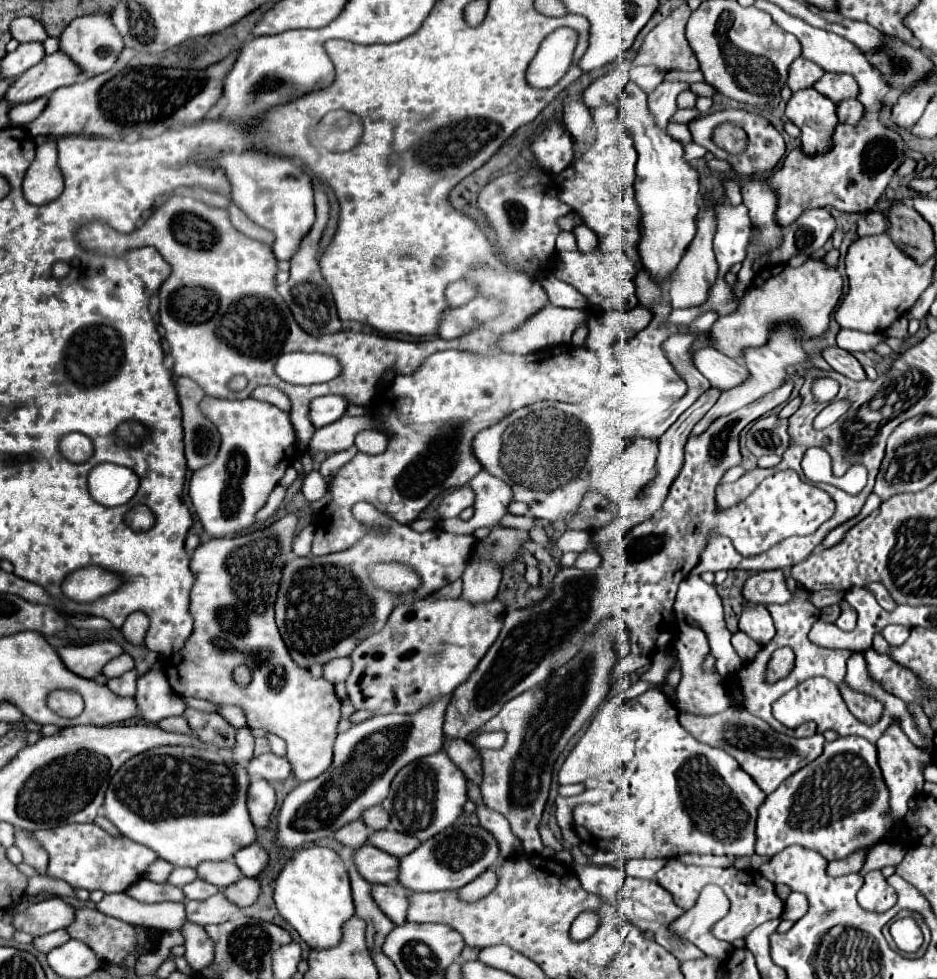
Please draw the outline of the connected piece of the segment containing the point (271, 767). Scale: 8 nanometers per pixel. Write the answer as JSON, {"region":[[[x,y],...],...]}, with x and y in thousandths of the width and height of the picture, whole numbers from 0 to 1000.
{"region":[[[287,768],[287,770],[274,772],[266,778],[264,780],[264,791],[268,795],[281,795],[285,799],[304,797],[304,795],[311,793],[311,780],[306,778],[306,774],[300,774],[291,768]]]}

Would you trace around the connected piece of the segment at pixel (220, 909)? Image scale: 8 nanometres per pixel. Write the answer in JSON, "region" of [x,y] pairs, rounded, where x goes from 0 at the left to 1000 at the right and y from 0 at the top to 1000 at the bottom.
{"region":[[[232,911],[221,919],[200,919],[197,932],[202,942],[221,946],[221,944],[236,944],[247,940],[255,932],[255,927],[247,923],[236,911]]]}

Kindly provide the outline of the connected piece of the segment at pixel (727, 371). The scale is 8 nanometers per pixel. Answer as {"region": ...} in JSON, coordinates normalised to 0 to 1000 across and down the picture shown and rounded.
{"region":[[[755,353],[750,358],[742,358],[740,370],[742,370],[744,378],[759,390],[759,396],[778,398],[778,396],[795,390],[799,384],[799,380],[793,372],[776,366],[774,362],[765,360],[759,353]]]}

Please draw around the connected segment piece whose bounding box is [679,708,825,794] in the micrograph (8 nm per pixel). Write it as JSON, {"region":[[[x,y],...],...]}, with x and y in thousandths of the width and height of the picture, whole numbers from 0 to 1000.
{"region":[[[778,723],[772,729],[763,729],[763,731],[725,729],[725,737],[746,758],[778,768],[789,778],[789,782],[810,801],[810,805],[816,811],[823,811],[838,795],[842,795],[857,782],[866,780],[870,774],[874,774],[878,770],[878,760],[880,760],[878,750],[870,750],[863,754],[846,754],[827,748],[819,737],[814,737],[808,731],[801,731],[793,723],[789,725]]]}

